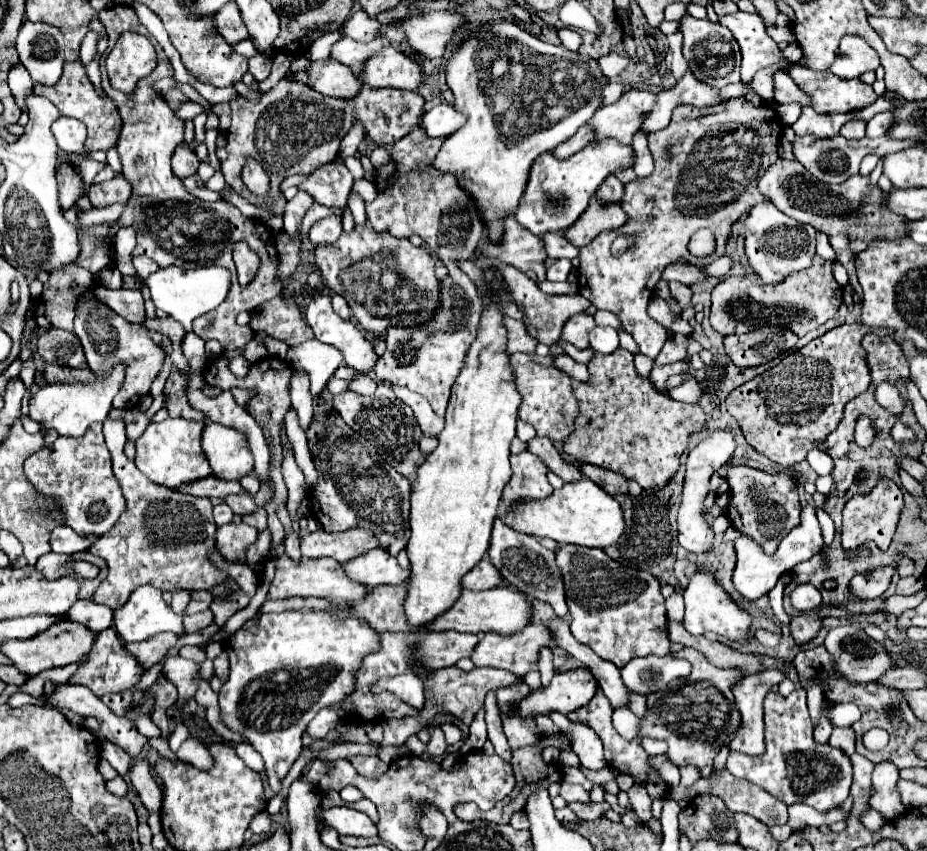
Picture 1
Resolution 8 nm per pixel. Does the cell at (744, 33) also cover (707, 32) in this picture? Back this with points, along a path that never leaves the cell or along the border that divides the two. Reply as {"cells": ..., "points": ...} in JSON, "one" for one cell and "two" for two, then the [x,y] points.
{"cells":"two","points":[[718,22],[723,27],[726,27],[726,30],[731,31],[733,37],[735,37],[735,41],[739,44],[742,57],[740,68],[740,82]]}

